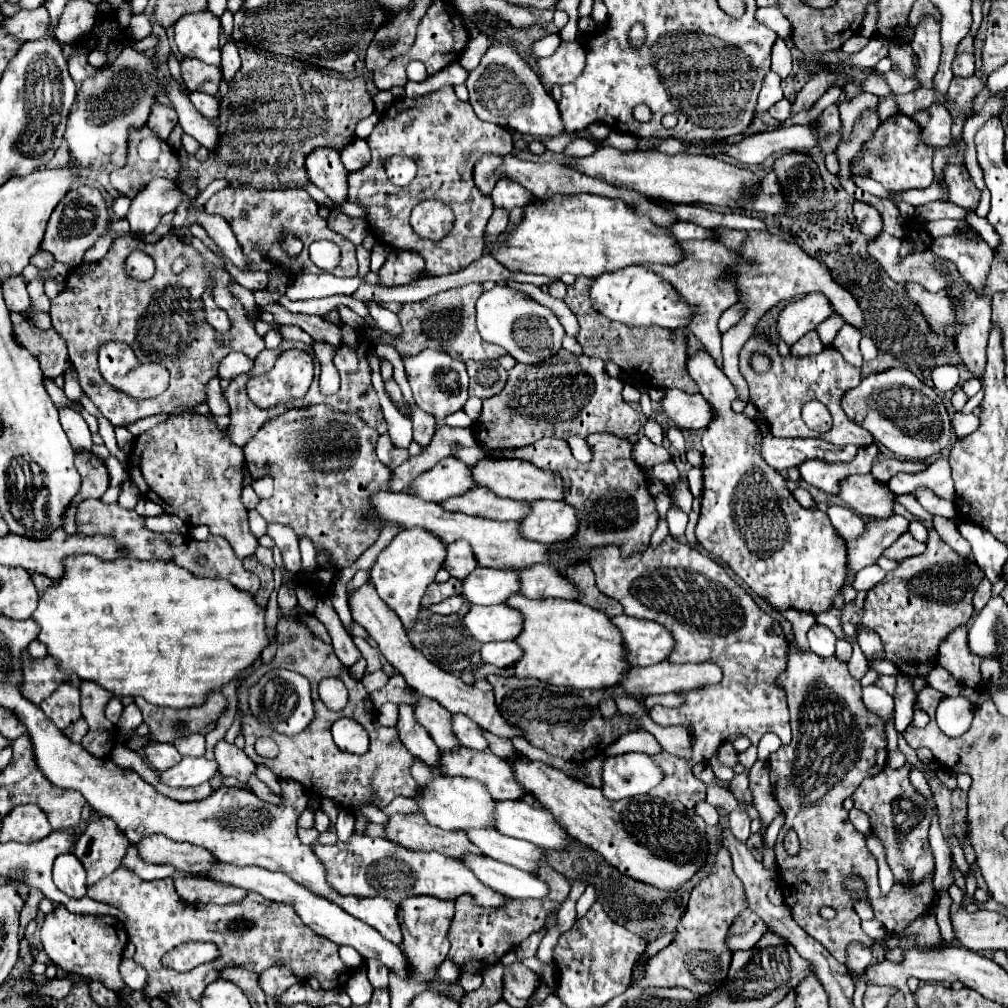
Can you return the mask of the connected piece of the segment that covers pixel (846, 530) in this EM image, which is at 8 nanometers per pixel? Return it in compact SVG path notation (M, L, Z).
M830 506L828 518L846 542L850 542L850 538L862 536L864 530L866 530L866 524L868 524L866 518L858 516L856 512L852 512L850 508L844 508L844 506Z

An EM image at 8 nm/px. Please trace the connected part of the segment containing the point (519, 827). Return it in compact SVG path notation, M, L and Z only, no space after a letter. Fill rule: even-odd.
M496 800L494 828L500 834L528 840L542 848L566 848L572 842L548 810L534 808L524 800Z

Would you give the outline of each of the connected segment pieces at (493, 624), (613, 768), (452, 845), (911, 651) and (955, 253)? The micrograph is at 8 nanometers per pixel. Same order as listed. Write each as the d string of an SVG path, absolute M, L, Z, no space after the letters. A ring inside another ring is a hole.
M472 606L464 616L464 626L478 642L510 640L522 630L522 616L518 610L500 606Z
M642 752L606 756L602 776L602 792L612 802L646 794L662 780L660 768L652 762L648 754Z
M392 814L386 822L388 840L408 848L430 852L436 850L440 854L448 854L452 858L460 858L462 854L480 854L476 846L466 838L462 830L440 830L424 820L422 814Z
M930 530L930 538L926 542L926 552L920 556L906 558L898 564L896 570L888 572L882 582L878 582L874 588L868 590L868 596L864 600L864 616L862 622L866 628L878 632L884 644L886 658L898 668L900 674L908 676L912 680L914 692L918 694L922 688L928 686L926 674L938 664L936 654L938 654L938 644L960 624L966 624L970 616L974 614L972 610L972 596L976 586L986 578L984 572L978 568L974 560L962 558L956 554L938 534L936 530Z
M958 236L936 238L932 252L944 258L950 258L960 274L970 282L970 286L982 294L984 282L988 280L988 270L992 266L994 252L984 240L964 240Z

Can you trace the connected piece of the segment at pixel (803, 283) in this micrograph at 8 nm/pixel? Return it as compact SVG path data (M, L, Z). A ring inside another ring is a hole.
M724 226L712 228L712 232L714 232L716 242L724 244L728 250L736 252L740 258L740 262L736 262L732 266L732 272L728 276L718 278L718 286L732 284L736 288L738 304L744 306L742 320L736 326L732 326L728 332L722 334L722 354L724 354L722 370L730 378L730 382L736 386L738 400L742 400L742 402L750 400L748 384L744 382L744 376L738 370L738 352L744 346L744 342L754 334L758 320L780 300L788 300L792 296L802 296L802 294L810 294L810 292L822 292L830 300L836 314L840 314L848 324L862 328L862 310L858 308L854 296L840 284L832 282L828 268L822 262L808 256L796 244L790 244L770 232L756 232L756 230L746 232L746 230L732 230L732 228L724 228Z

